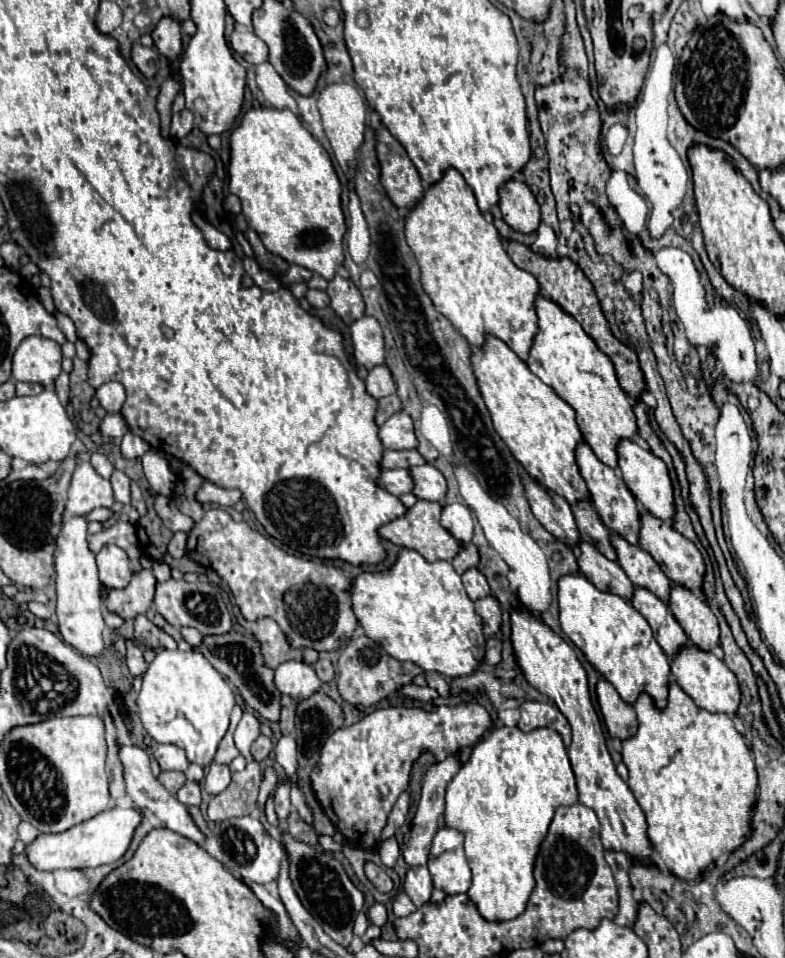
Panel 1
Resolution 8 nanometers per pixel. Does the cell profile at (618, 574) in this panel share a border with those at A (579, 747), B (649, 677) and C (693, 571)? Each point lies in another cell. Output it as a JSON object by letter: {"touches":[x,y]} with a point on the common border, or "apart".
{"A":"apart","B":{"touches":[602,590]},"C":"apart"}

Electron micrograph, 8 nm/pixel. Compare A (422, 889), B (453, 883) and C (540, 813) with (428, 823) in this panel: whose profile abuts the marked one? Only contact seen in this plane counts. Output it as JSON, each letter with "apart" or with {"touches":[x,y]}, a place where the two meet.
{"A":{"touches":[417,865]},"B":{"touches":[431,844]},"C":{"touches":[445,793]}}

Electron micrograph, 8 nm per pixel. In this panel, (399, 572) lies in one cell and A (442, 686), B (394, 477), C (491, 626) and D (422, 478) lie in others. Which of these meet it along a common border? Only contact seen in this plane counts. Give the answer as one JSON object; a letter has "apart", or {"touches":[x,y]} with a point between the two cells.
{"A":{"touches":[439,673]},"B":"apart","C":{"touches":[481,619]},"D":"apart"}

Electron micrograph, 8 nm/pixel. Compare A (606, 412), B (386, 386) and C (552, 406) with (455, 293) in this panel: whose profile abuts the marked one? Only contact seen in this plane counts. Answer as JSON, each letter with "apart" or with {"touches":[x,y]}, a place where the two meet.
{"A":{"touches":[536,324]},"B":"apart","C":{"touches":[504,342]}}

